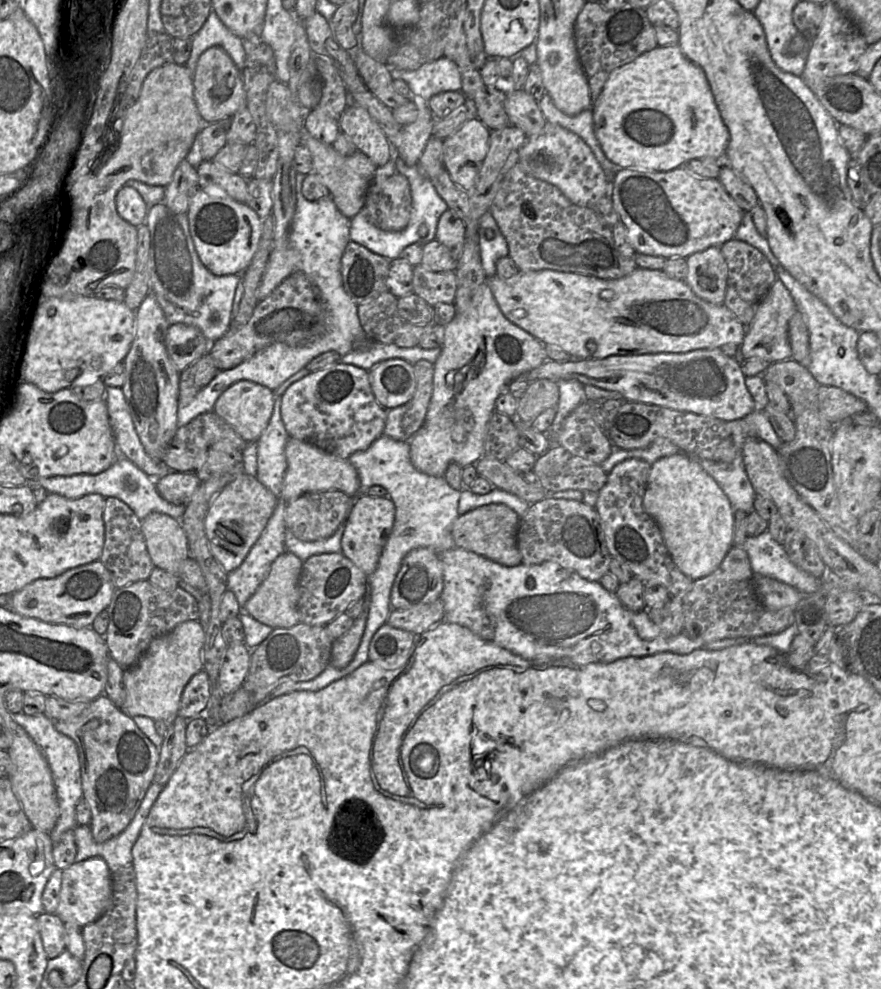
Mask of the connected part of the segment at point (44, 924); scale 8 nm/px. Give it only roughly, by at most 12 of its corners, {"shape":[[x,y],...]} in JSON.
{"shape":[[55,913],[36,915],[48,959],[66,949],[64,922]]}

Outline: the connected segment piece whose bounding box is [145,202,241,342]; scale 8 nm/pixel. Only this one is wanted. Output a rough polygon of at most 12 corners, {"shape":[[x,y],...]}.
{"shape":[[149,206],[149,292],[215,342],[241,274],[202,264],[187,213]]}

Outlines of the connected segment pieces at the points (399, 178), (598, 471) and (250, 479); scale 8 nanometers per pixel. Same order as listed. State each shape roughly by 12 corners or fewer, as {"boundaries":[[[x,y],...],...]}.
{"boundaries":[[[408,179],[372,181],[363,208],[377,228],[403,230],[412,208]],[[561,446],[533,472],[547,492],[599,492],[607,474]],[[242,473],[213,498],[210,551],[228,574],[271,518],[278,498]]]}

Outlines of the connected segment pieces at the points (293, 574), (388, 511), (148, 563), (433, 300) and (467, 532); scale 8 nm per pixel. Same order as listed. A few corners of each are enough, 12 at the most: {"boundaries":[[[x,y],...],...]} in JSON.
{"boundaries":[[[292,553],[272,563],[242,607],[273,629],[299,624],[304,561]],[[356,497],[341,553],[367,577],[391,534],[389,497]],[[105,498],[99,561],[115,589],[148,579],[154,565],[141,520]],[[413,267],[413,293],[431,306],[453,304],[454,271]],[[504,504],[459,515],[456,547],[508,567],[522,563],[520,517]]]}

